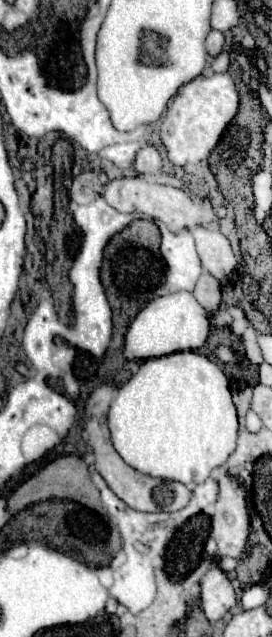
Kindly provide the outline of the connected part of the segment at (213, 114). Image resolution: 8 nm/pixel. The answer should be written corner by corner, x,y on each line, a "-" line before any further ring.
214,73
212,77
196,77
182,85
170,99
166,115
162,117
160,137
168,149
168,159
174,165
206,161
212,149
218,145
220,135
238,113
238,91
228,73

